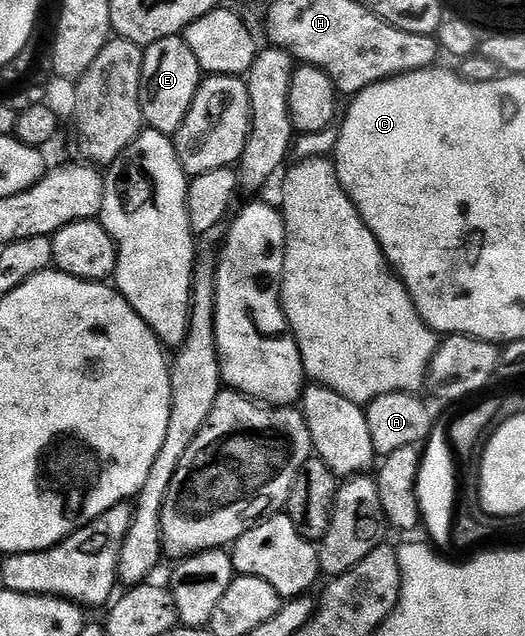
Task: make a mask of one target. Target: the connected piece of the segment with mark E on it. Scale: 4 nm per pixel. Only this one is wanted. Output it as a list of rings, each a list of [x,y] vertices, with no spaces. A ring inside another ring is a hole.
[[[178,34],[168,36],[167,38],[159,38],[155,42],[144,45],[141,53],[141,85],[139,86],[139,94],[137,95],[137,101],[141,107],[141,120],[148,127],[155,130],[166,134],[176,134],[183,122],[183,118],[187,118],[187,110],[195,98],[197,88],[200,86],[202,79],[203,73],[199,62],[191,54],[184,35]]]

